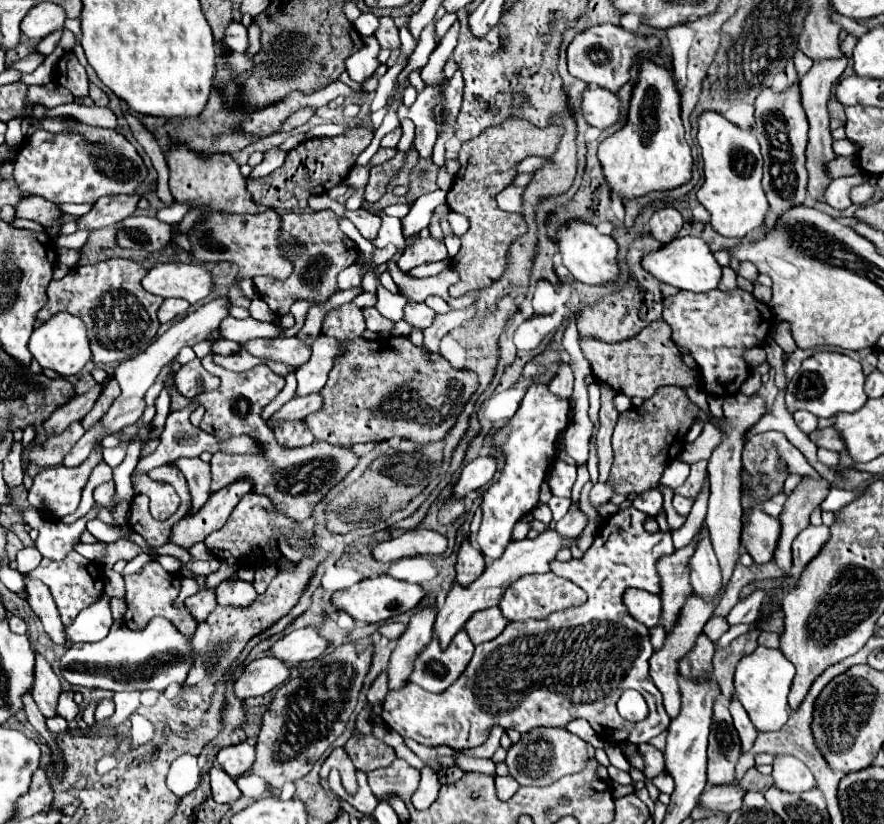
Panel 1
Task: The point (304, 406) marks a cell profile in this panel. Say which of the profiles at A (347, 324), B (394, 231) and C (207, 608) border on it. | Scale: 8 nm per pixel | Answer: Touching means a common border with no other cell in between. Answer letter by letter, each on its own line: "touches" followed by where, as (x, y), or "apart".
A: apart
B: apart
C: apart

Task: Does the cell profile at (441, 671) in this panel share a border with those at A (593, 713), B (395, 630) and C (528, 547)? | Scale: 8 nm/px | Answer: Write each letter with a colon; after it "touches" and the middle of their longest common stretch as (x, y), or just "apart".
A: touches (450, 685)
B: apart
C: touches (451, 640)

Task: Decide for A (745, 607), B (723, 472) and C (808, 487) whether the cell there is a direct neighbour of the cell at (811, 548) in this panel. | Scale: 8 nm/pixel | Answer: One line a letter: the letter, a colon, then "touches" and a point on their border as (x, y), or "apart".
A: apart
B: apart
C: touches (792, 543)

